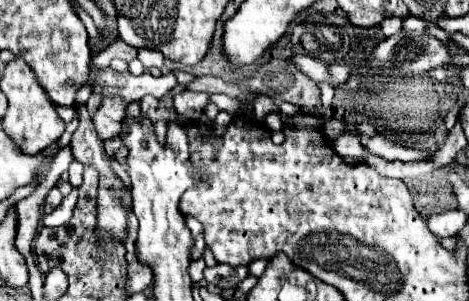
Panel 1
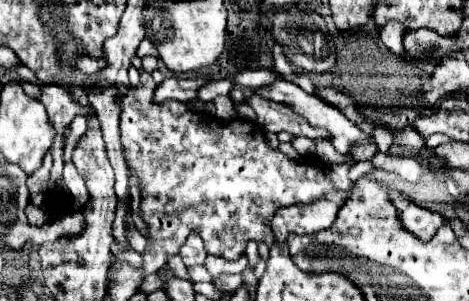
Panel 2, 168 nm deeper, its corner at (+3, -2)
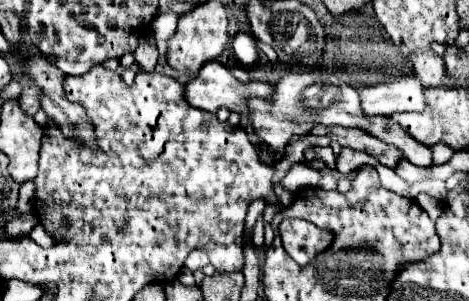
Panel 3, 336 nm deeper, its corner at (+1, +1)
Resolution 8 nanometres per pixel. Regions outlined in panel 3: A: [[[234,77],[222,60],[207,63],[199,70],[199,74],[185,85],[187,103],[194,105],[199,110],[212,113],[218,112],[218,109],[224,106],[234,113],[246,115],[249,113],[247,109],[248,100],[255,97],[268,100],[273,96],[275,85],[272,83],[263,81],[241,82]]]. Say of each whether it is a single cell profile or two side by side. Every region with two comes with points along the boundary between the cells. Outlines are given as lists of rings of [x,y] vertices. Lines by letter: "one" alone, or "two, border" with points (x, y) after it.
A: one

